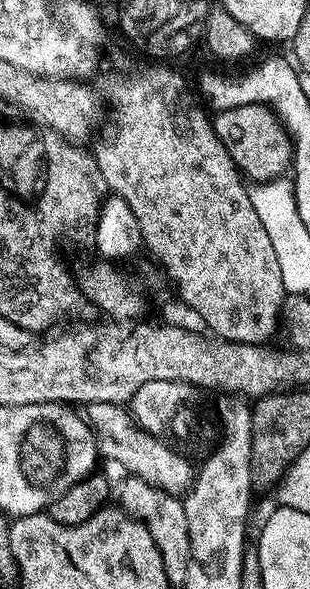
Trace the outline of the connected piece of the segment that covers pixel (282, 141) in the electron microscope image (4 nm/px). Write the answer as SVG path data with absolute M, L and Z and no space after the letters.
M249 103L227 107L217 113L219 115L215 114L212 119L216 137L220 137L224 149L228 149L232 161L247 180L255 184L266 183L283 178L291 170L294 145L286 126L274 114L273 107L267 107L264 103Z

